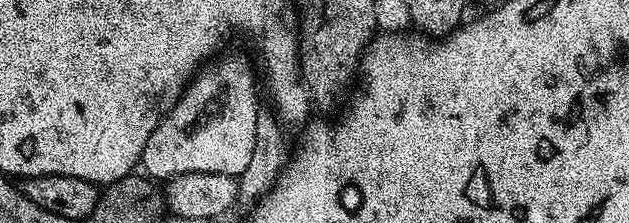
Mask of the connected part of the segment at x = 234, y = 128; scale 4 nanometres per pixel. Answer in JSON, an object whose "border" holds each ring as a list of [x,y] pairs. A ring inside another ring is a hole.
{"border":[[[221,58],[198,71],[173,108],[162,116],[152,136],[148,136],[140,166],[151,179],[169,180],[192,172],[220,172],[237,176],[248,168],[252,148],[256,148],[256,124],[260,117],[254,70],[242,58]]]}

